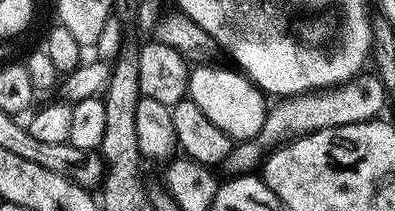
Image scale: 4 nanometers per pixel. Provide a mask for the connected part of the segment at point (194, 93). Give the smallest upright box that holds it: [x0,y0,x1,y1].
[188,66,267,141]

